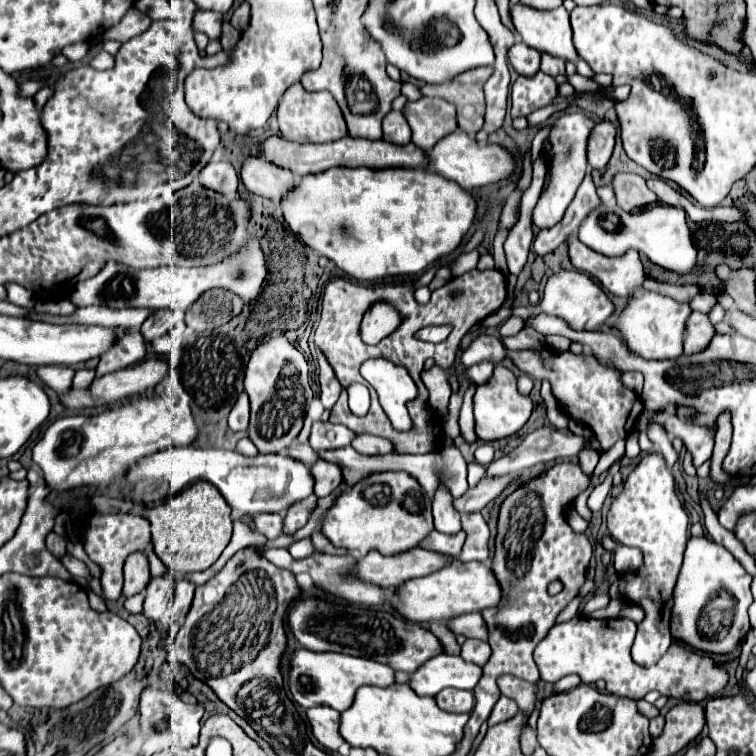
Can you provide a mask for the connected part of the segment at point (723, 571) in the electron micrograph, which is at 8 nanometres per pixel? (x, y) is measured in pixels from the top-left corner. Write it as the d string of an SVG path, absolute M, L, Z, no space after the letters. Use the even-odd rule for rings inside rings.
M705 536L703 538L689 538L685 558L683 558L683 566L681 566L677 584L675 584L673 598L675 598L675 604L673 604L673 612L671 612L671 634L675 638L687 642L695 650L711 652L711 654L727 654L733 648L737 648L739 642L745 638L745 634L751 630L749 618L747 618L747 608L753 602L751 574L731 556L729 550L725 550L721 544L717 544L717 542L713 542ZM721 590L729 592L735 598L733 626L723 640L707 640L703 634L699 634L697 620L699 620L701 610L705 608L705 604L709 600L713 600Z

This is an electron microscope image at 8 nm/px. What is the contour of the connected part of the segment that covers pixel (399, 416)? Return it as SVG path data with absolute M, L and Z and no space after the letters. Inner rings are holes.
M373 358L361 366L361 376L377 390L379 402L393 428L409 432L413 428L413 420L406 404L417 396L418 390L406 368L393 366L383 358Z

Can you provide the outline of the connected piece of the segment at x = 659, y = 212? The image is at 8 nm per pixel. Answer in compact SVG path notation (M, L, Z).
M607 204L595 208L595 212L591 212L591 216L587 216L587 220L579 226L577 238L591 250L605 256L623 256L627 250L637 250L645 254L653 264L677 274L689 274L697 268L697 250L691 238L691 230L687 226L685 212L681 208L673 208L669 204L657 204L647 206L637 214L623 212L621 208L609 208L609 214L619 216L621 230L609 232L603 228L601 220L607 218Z

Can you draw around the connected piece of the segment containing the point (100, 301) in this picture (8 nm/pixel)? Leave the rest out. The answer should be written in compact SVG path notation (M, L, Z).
M255 238L249 240L249 244L231 260L225 260L223 264L215 266L199 266L199 268L131 268L123 262L107 260L99 274L85 280L83 284L77 284L71 302L77 308L85 306L107 306L113 310L123 308L177 308L187 310L205 290L211 288L227 288L241 296L245 302L257 298L261 292L261 284L267 276L267 266L263 252L259 248L259 242Z

